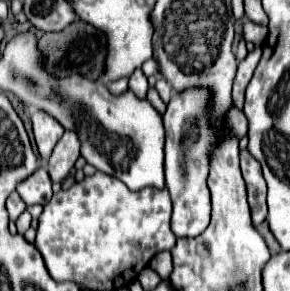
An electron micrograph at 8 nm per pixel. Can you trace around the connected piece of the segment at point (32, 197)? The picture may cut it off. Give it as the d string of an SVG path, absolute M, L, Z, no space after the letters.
M37 168L29 178L17 184L19 196L25 200L25 204L41 204L45 206L53 192L51 192L51 180L45 168Z

